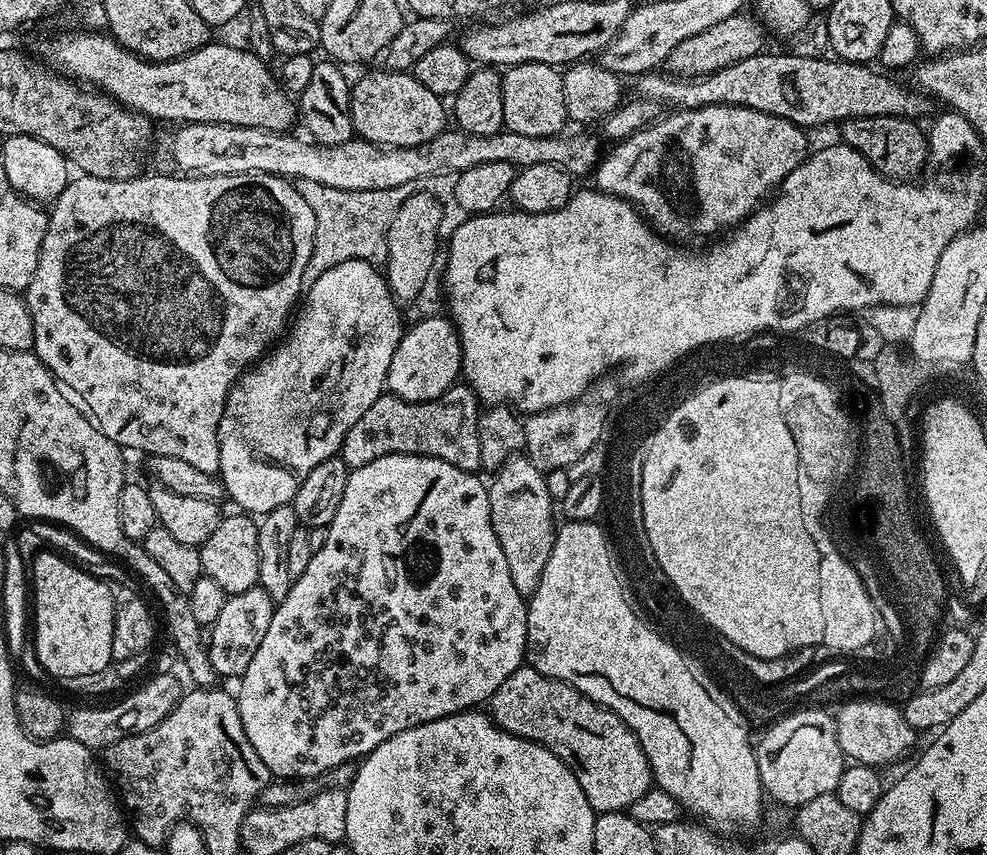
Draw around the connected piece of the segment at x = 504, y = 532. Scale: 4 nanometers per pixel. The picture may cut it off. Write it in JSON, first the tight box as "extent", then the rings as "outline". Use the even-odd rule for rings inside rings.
{"extent":[487,454,558,598],"outline":[[[524,454],[511,456],[502,467],[496,469],[491,480],[487,490],[490,518],[494,534],[498,534],[498,546],[502,546],[502,554],[506,554],[510,578],[514,581],[518,594],[531,598],[542,578],[546,558],[550,558],[558,527],[558,520],[552,517],[554,496],[552,500],[552,492],[548,489],[549,481],[545,473],[538,471]]]}

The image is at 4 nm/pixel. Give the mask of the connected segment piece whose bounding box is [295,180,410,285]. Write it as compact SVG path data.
M295 181L296 189L306 198L306 206L314 210L314 226L316 227L316 241L314 250L310 254L310 262L306 262L306 274L303 278L305 285L318 282L326 270L338 266L342 262L351 260L365 260L377 266L383 265L388 258L388 231L390 222L402 206L410 191L409 186L394 186L394 190L334 190L334 186L322 186L318 182Z

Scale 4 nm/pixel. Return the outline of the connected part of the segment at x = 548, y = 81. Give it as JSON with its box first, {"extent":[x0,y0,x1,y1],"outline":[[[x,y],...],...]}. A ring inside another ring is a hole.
{"extent":[502,64,569,138],"outline":[[[515,64],[502,76],[502,114],[504,128],[530,138],[559,136],[569,123],[566,98],[562,94],[564,77],[559,67],[550,64]]]}

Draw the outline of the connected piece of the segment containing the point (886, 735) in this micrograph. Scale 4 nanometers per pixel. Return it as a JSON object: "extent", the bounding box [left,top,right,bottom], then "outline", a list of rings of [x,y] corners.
{"extent":[834,698,918,766],"outline":[[[852,698],[841,703],[837,708],[840,709],[835,709],[834,715],[836,717],[838,746],[842,746],[844,755],[849,761],[873,766],[892,764],[895,760],[902,759],[916,744],[916,739],[918,739],[916,729],[910,726],[910,722],[906,722],[903,711],[895,703],[883,698]]]}

